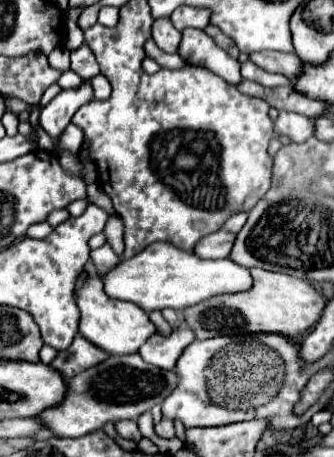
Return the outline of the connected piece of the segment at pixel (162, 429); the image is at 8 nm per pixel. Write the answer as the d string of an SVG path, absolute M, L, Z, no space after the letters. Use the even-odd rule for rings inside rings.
M163 418L159 424L155 424L155 434L161 436L161 438L173 438L175 436L175 430L173 430L173 422Z

